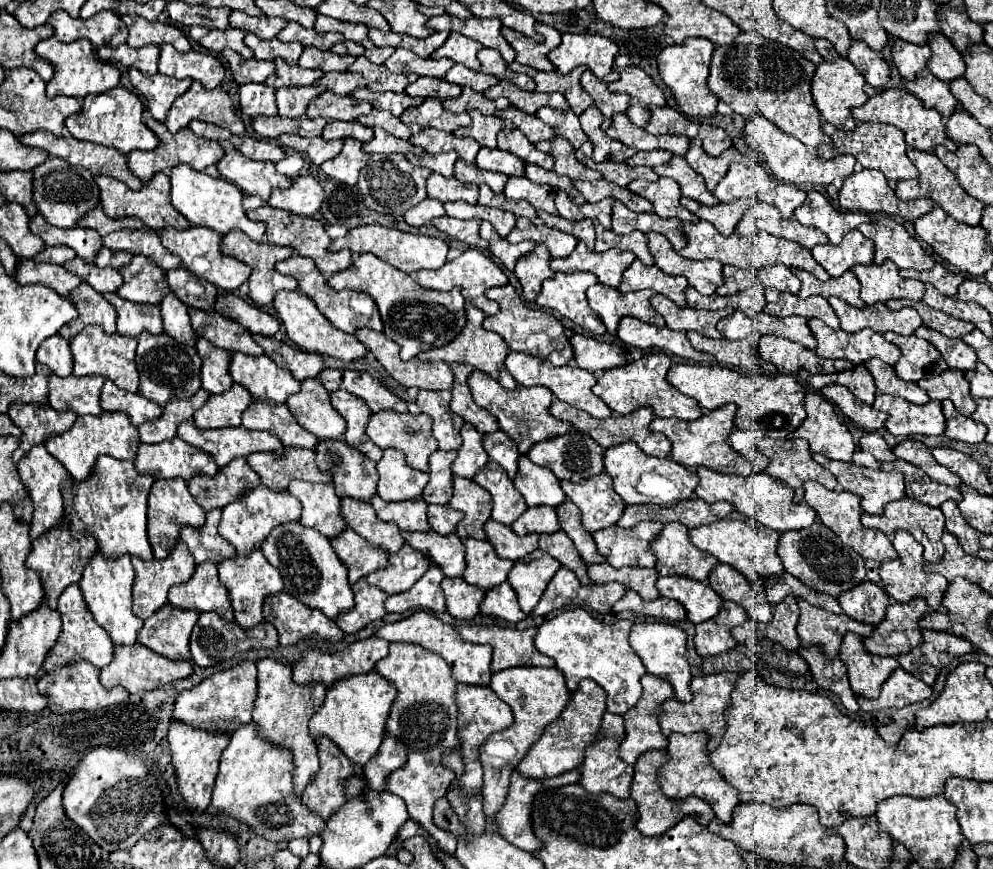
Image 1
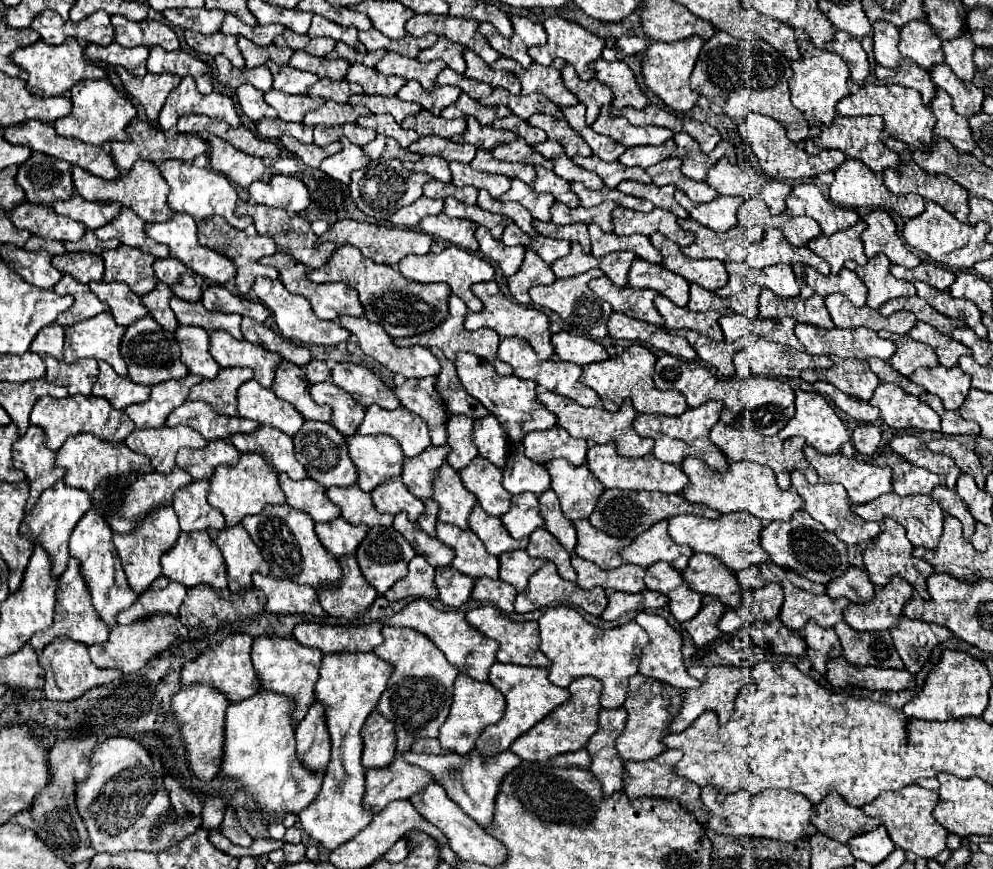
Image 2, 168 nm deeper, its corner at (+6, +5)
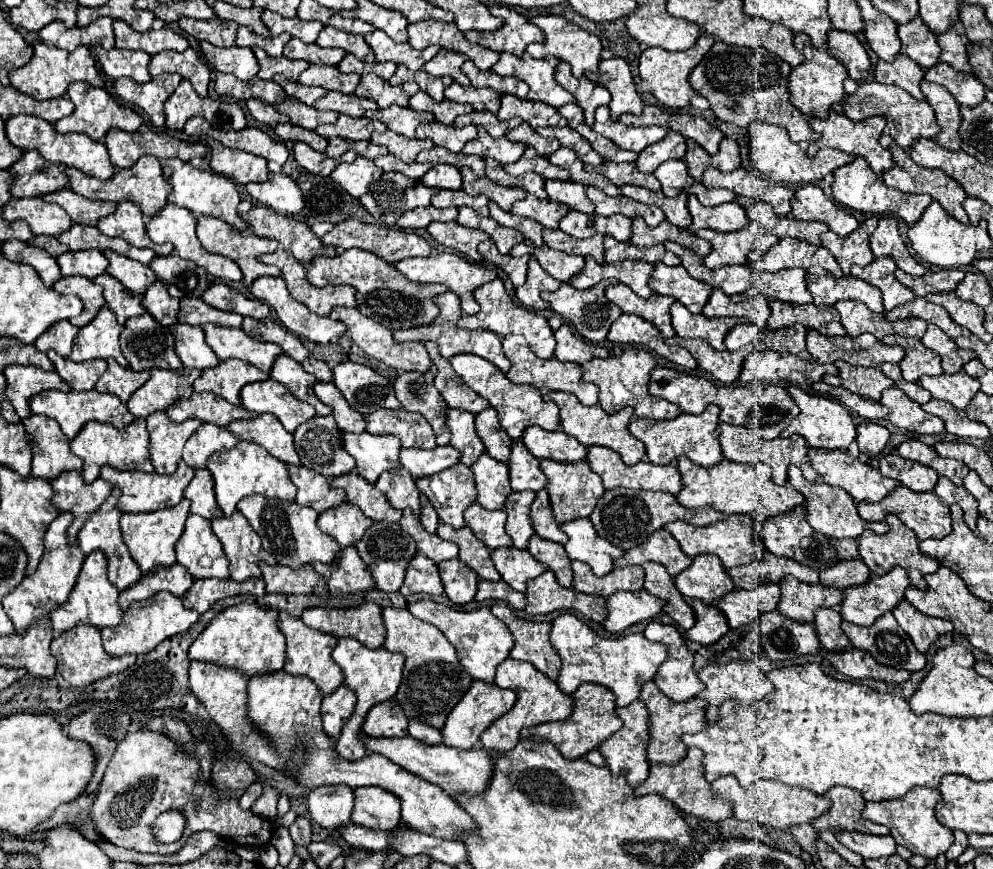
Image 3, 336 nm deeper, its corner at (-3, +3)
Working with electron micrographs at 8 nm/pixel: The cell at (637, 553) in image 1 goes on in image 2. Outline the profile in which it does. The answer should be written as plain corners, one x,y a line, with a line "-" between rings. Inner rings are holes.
587,519
573,521
573,527
577,531
577,545
575,545
575,555
583,557
601,569
615,569
623,563
619,557
619,551
629,545
629,541
617,539
617,537
607,537
605,533
597,531

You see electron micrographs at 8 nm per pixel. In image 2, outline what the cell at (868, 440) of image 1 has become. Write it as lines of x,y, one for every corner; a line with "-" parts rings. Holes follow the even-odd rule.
859,425
853,431
853,445
861,455
873,455
881,441
881,429
877,425

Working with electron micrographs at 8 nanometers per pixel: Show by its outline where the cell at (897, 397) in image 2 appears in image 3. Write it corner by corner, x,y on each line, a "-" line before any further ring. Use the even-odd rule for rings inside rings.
898,387
886,389
882,393
880,403
890,409
888,419
896,427
902,427
912,433
934,433
934,435
944,431
944,423
940,417
928,415
916,401
908,399

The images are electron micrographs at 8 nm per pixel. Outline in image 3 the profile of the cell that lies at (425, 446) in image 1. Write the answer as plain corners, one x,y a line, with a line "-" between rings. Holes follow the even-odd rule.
376,409
366,415
366,431
372,435
398,435
402,447
434,449
436,439
432,427
420,413
408,413
404,409

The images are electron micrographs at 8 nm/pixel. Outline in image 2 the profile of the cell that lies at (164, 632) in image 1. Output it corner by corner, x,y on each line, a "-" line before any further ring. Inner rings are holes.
161,575
159,581
155,581
145,593
141,593
129,609
119,611
115,619
117,623
127,625
131,621
137,621
141,617
149,617
161,611
177,615
185,593
187,593
187,587
179,585
177,581
169,581
165,575

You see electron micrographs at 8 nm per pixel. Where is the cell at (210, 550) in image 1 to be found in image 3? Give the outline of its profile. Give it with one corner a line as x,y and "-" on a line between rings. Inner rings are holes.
196,469
194,479
184,489
184,497
190,501
190,513
196,513
210,521
224,515
216,503
216,497
214,497
212,473
206,469

